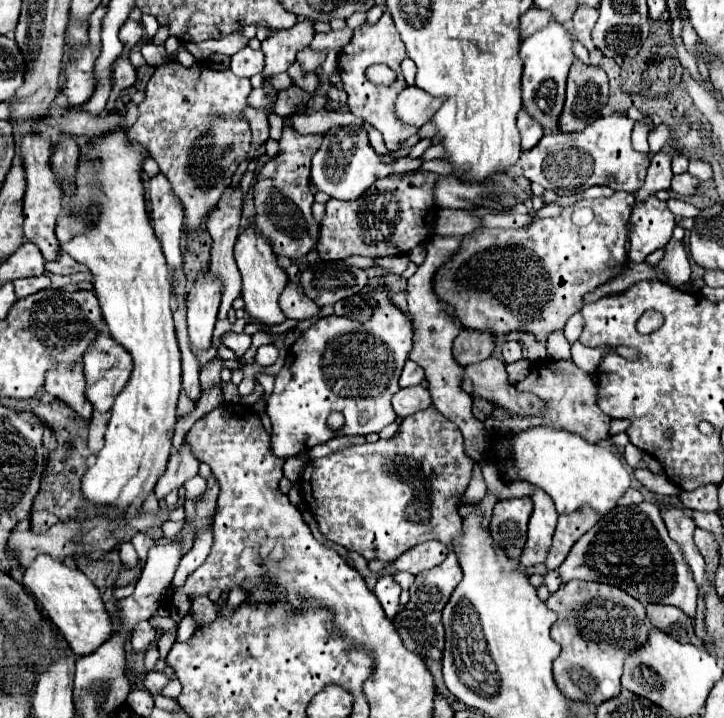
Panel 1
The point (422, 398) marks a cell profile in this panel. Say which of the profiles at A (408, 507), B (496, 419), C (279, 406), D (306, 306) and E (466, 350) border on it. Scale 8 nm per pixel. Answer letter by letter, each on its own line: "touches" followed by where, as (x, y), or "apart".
A: touches (418, 411)
B: apart
C: touches (391, 402)
D: apart
E: apart

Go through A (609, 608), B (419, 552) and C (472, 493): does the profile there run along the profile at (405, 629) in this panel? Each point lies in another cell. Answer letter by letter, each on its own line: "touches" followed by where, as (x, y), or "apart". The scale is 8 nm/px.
A: apart
B: apart
C: apart

